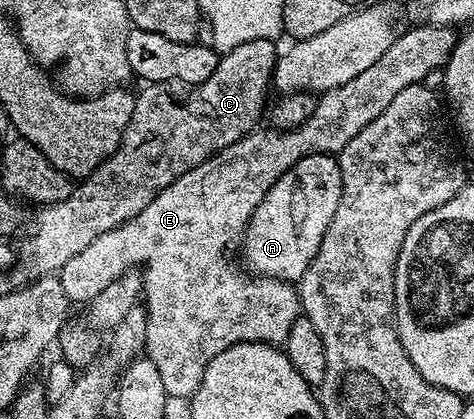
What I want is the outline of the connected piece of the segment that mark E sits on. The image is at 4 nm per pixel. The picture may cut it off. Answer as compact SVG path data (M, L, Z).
M429 24L411 25L411 30L406 30L395 37L394 42L372 64L372 68L364 68L360 76L348 80L335 90L325 91L318 98L316 112L300 124L300 128L291 130L276 130L273 128L255 129L246 134L236 144L224 148L218 154L213 154L204 164L192 168L192 172L184 172L180 180L172 180L144 212L132 216L124 224L96 236L84 252L72 256L68 264L60 271L64 296L72 304L88 304L112 280L124 276L124 272L135 268L142 270L142 292L146 308L146 320L148 330L146 332L145 357L156 364L160 371L160 381L164 383L167 395L171 399L189 399L198 391L200 380L206 371L206 365L220 356L228 348L232 348L241 342L269 342L271 344L285 343L288 336L288 328L300 317L300 303L297 289L291 283L279 282L277 278L264 278L251 276L234 267L234 258L230 253L243 241L246 233L246 225L250 223L252 212L264 200L268 188L292 168L304 156L313 154L333 154L335 156L356 136L356 132L364 132L384 108L392 103L397 95L409 85L425 83L433 70L441 71L454 51L456 34L449 26L431 26Z

